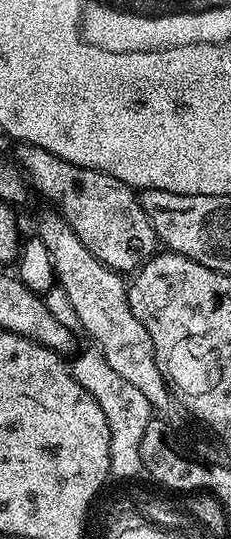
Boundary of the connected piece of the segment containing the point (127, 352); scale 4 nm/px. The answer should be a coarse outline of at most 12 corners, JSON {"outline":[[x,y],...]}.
{"outline":[[58,211],[35,236],[76,323],[152,409],[171,404],[126,279]]}

